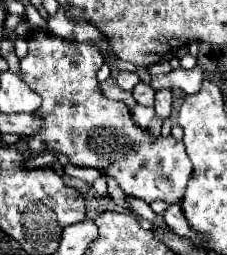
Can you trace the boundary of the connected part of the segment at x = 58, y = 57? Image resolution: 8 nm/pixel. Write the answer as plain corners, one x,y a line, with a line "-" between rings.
31,30
27,34
27,42
29,42
29,54
23,60
21,80
29,84
29,88
33,88
43,98
43,104
37,110
37,114
43,116
43,126
41,132
29,138
27,142
29,150
33,152
49,150
49,152
65,154
73,166
97,168
113,176
125,194
141,198
145,202
153,202
153,200
165,200
169,204
179,202
183,198
187,180
193,172
191,160
185,152
185,144
181,140
175,140
173,136
153,138
147,130
143,132
131,120
131,112
123,102
109,100
101,92
97,82
97,70
103,66
103,54
95,46
95,42
79,44
75,40
67,40
45,30

